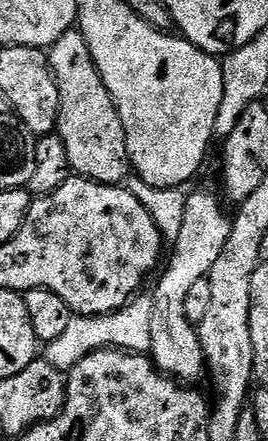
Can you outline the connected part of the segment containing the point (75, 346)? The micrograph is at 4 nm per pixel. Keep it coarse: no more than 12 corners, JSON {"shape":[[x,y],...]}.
{"shape":[[152,296],[76,316],[43,359],[73,368],[99,348],[151,353]]}

